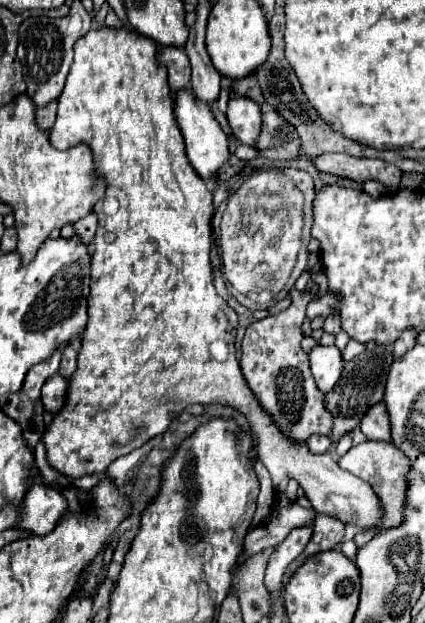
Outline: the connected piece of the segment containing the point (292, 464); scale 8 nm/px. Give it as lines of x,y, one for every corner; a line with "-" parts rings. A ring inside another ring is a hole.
101,27
85,33
75,43
75,63
59,97
51,143
59,149
89,143
95,155
95,167
107,179
105,195
119,201
119,211
109,217
101,211
101,203
93,207
99,217
99,227
91,255
89,325
79,351
77,371
69,381
65,407
43,433
49,465
71,479
103,473
117,457
165,433
171,415
181,413
185,405
225,403
247,415
257,441
257,459
267,467
277,493
285,491
289,479
297,479
316,513
335,517
361,531
379,529
383,507
371,485
345,473
331,453
313,455
307,445
305,449
293,449
293,445
273,429
269,417
261,413
261,405
257,405
257,399
249,393
241,377
241,367
235,357
237,313
227,309
227,303
215,293
211,277
213,193
207,183
197,177
185,155
183,135
175,117
175,97
167,83
167,69
159,63
159,45
127,27
-
217,339
229,345
225,361
217,361
209,353
209,345

